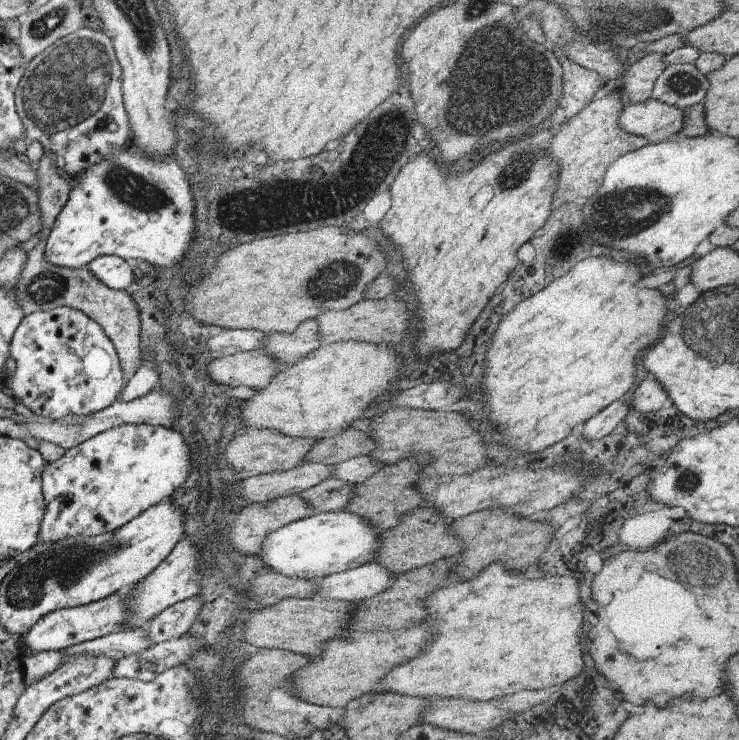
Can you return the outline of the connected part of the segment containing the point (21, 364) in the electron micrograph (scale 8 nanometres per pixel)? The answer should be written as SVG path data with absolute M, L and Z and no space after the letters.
M68 306L38 311L23 318L15 338L12 338L12 358L16 362L16 370L10 375L6 372L5 381L16 401L35 415L50 419L92 415L107 409L122 392L123 368L120 368L118 356L112 340L106 336L100 324L88 318L84 312Z

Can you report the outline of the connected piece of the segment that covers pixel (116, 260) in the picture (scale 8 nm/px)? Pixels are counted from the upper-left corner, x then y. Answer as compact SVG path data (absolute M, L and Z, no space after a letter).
M103 255L87 265L88 270L112 290L129 290L138 281L128 262L114 255Z

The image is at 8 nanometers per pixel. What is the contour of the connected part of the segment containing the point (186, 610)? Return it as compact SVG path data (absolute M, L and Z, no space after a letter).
M195 595L166 608L152 620L147 629L144 629L148 638L157 645L184 636L190 630L190 626L198 620L198 614L205 612L202 610L202 598L203 596Z

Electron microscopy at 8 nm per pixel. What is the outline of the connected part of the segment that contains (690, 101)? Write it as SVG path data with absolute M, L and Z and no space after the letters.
M695 64L668 65L666 71L655 83L651 99L660 100L668 105L676 106L682 110L704 102L709 90L707 76L701 74Z

